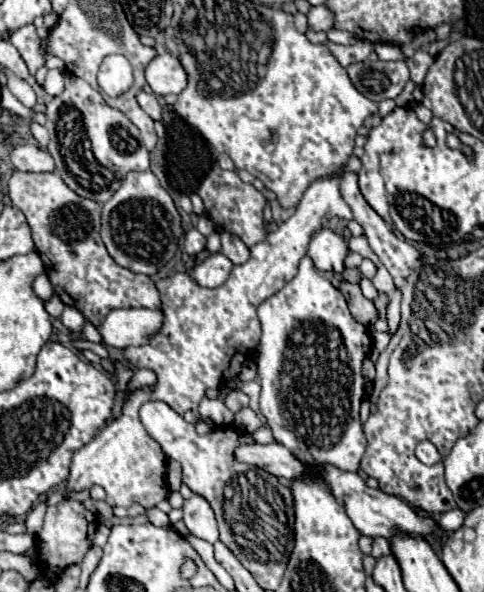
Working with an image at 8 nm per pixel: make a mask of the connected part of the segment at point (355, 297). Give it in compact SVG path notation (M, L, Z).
M342 281L340 291L342 291L344 299L348 301L348 307L350 307L352 317L354 317L358 323L366 325L366 327L370 329L370 333L372 333L372 331L374 331L374 321L376 321L376 317L378 317L374 303L362 295L362 291L360 291L358 285L352 285L352 283L348 283L348 281Z

